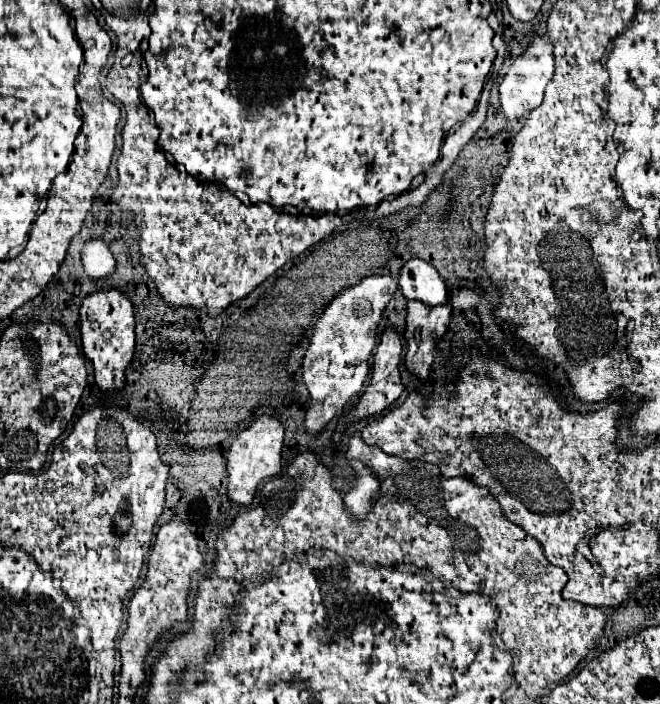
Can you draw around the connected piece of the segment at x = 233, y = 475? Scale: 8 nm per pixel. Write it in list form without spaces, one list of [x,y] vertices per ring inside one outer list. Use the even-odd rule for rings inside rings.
[[[274,417],[254,419],[252,425],[238,433],[226,459],[228,459],[228,499],[234,505],[250,505],[260,481],[276,477],[282,471],[282,441],[284,429]]]

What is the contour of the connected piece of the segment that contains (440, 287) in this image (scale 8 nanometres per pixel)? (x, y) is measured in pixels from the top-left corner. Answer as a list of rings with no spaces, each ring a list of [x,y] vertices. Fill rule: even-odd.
[[[410,259],[402,267],[400,287],[406,299],[416,299],[430,307],[448,303],[446,283],[438,275],[438,271],[422,259]]]

